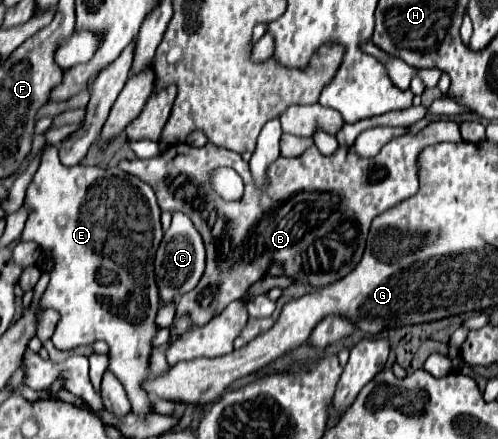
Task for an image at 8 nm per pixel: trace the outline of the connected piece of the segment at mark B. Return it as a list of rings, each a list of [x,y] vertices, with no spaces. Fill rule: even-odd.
[[[436,121],[414,135],[394,137],[380,149],[380,153],[374,159],[362,159],[354,147],[338,147],[332,155],[324,157],[316,149],[316,145],[312,145],[300,157],[294,157],[294,159],[278,157],[268,167],[268,185],[262,191],[252,183],[252,173],[248,163],[238,153],[230,153],[228,149],[222,149],[214,143],[208,143],[202,149],[180,143],[180,145],[168,147],[168,151],[162,157],[158,155],[144,161],[142,159],[120,161],[120,169],[124,169],[128,175],[138,177],[140,181],[148,183],[154,189],[158,207],[162,211],[188,213],[188,217],[196,225],[206,245],[206,271],[200,283],[196,285],[196,289],[186,293],[186,297],[178,299],[176,317],[174,317],[174,323],[170,325],[168,343],[174,343],[190,327],[206,325],[212,317],[220,315],[228,307],[228,303],[242,301],[248,295],[250,285],[260,281],[272,263],[280,261],[286,267],[288,277],[292,277],[296,283],[306,283],[314,287],[326,287],[342,279],[344,275],[348,275],[362,259],[366,235],[368,235],[372,219],[378,217],[388,207],[394,207],[400,201],[412,197],[418,191],[416,157],[426,145],[440,143],[440,141],[460,141],[458,125],[452,121]],[[218,167],[232,167],[242,177],[244,195],[240,201],[226,203],[210,187],[210,175]]]

